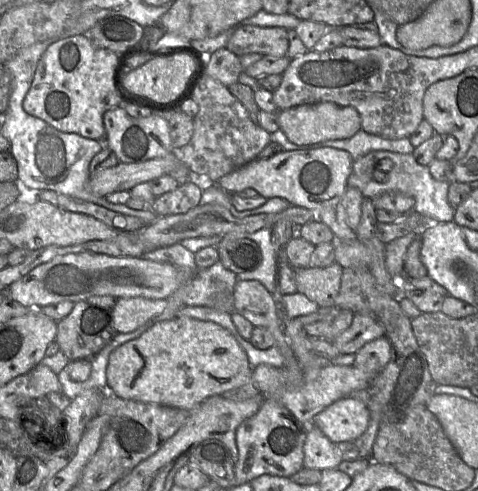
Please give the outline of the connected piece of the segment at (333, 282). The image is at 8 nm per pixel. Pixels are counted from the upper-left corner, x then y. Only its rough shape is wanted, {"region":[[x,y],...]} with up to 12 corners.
{"region":[[296,268],[297,292],[332,307],[344,268]]}

